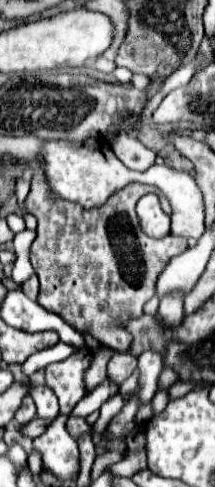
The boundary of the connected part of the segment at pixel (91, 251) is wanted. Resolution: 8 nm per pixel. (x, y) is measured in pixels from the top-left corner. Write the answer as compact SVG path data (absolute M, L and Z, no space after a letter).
M35 170L33 180L31 180L31 192L25 200L27 210L37 218L37 238L31 244L31 264L39 276L41 282L41 292L37 302L59 314L67 324L71 324L77 332L81 334L91 334L97 338L101 344L127 352L133 344L133 336L125 330L125 321L132 317L137 318L143 312L144 304L153 296L153 286L159 276L159 272L169 264L169 260L187 248L187 240L181 236L165 236L161 240L149 238L139 224L135 204L141 196L155 192L153 186L147 184L127 184L125 188L117 190L109 200L99 208L83 210L81 206L73 202L65 202L59 198L51 198L47 194L47 184L41 178L41 170Z

